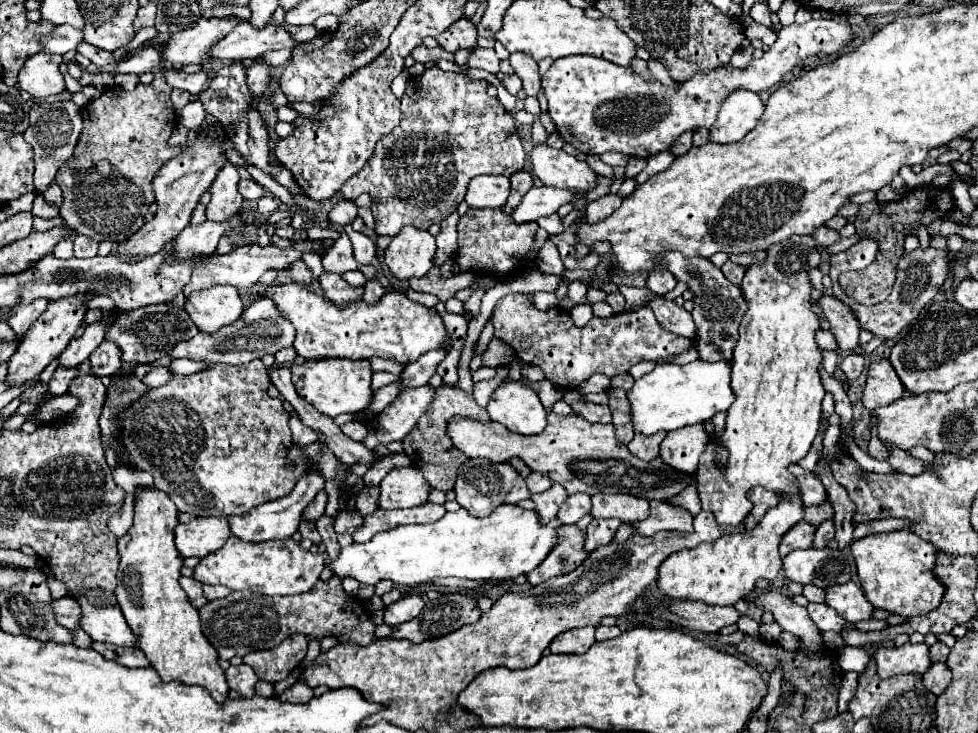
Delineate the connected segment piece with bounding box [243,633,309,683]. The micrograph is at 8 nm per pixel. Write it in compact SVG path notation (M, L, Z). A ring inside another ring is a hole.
M295 633L275 649L247 653L243 663L249 665L255 673L269 673L269 683L277 683L287 679L287 675L305 659L307 643L307 635Z

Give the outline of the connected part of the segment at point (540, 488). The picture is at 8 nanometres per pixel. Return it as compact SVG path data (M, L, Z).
M531 473L525 481L527 481L527 487L531 493L543 493L545 489L549 489L553 485L553 481L549 477L543 477L543 473Z

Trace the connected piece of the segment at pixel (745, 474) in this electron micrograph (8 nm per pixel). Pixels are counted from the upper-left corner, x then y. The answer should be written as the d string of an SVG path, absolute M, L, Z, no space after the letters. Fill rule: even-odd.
M791 237L783 243L773 245L767 251L767 261L759 265L751 265L747 269L747 277L743 279L743 295L747 301L747 315L741 321L739 341L733 349L733 367L731 367L731 389L735 393L735 401L727 411L727 423L723 433L719 435L719 445L729 451L729 459L725 465L719 465L715 459L715 441L707 443L699 459L697 471L697 489L701 509L711 511L718 524L737 526L749 515L751 501L747 501L747 491L753 487L762 486L771 489L779 495L779 505L769 509L765 517L751 529L741 531L739 535L723 535L713 543L703 543L695 549L675 553L667 557L659 567L659 589L673 599L691 599L691 601L705 601L709 605L733 605L745 595L755 589L755 581L765 577L773 581L781 571L781 557L779 557L779 543L781 537L795 527L803 519L803 501L799 497L799 487L795 477L789 473L789 465L807 457L811 443L819 429L821 419L821 399L825 389L819 379L819 365L821 365L821 349L815 341L815 331L819 329L819 317L811 311L811 283L807 271L817 267L819 251L813 245L813 237Z

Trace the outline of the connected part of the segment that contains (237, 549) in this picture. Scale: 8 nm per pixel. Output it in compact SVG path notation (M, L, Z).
M231 535L219 551L209 553L197 563L197 567L193 569L193 577L199 583L225 585L233 591L251 589L255 593L273 597L273 595L293 595L293 593L309 591L319 581L323 567L325 561L321 559L321 555L313 555L301 549L299 543L293 539L245 543L239 541L235 535Z

